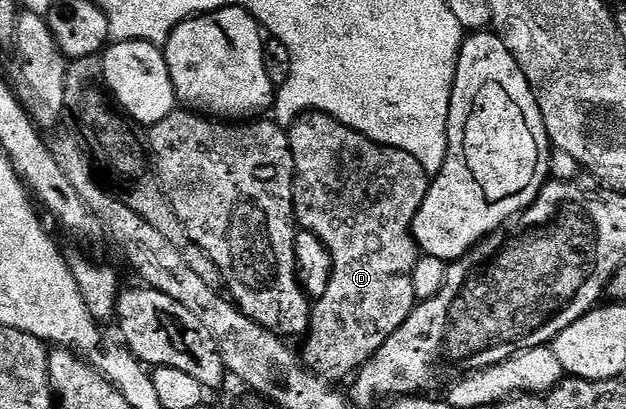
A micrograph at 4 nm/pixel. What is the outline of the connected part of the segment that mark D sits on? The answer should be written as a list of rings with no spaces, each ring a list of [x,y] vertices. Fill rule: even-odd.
[[[303,113],[292,125],[288,126],[287,132],[293,156],[293,215],[296,224],[304,232],[315,235],[324,243],[333,264],[331,287],[327,287],[327,295],[316,298],[311,309],[309,332],[304,338],[306,341],[303,361],[318,377],[323,377],[330,383],[341,383],[344,377],[352,378],[361,366],[366,365],[373,358],[373,354],[379,351],[379,347],[383,347],[383,343],[387,343],[387,339],[391,339],[391,335],[395,335],[395,331],[399,331],[399,327],[403,327],[403,323],[411,315],[413,308],[419,304],[413,286],[413,272],[419,260],[417,240],[413,238],[413,220],[427,195],[431,175],[425,170],[423,163],[419,163],[419,159],[415,159],[415,155],[407,155],[407,151],[380,145],[367,135],[347,127],[342,121],[336,121],[334,117],[326,113]]]

